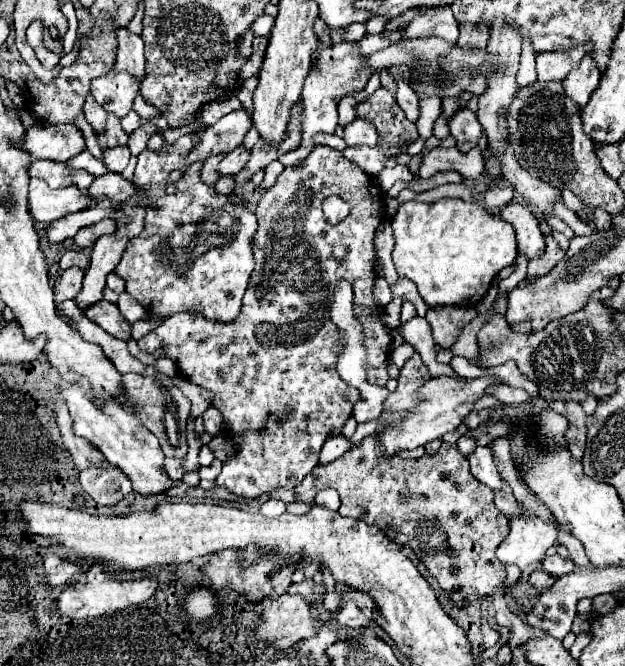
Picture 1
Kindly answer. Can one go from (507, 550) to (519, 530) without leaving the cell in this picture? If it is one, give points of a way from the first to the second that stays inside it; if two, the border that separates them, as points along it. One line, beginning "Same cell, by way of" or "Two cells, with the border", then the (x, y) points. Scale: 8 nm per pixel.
Same cell, by way of (516, 541)

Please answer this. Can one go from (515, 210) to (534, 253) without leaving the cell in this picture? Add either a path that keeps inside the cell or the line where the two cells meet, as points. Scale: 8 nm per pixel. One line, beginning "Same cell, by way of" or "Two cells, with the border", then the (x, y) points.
Same cell, by way of (533, 237)

